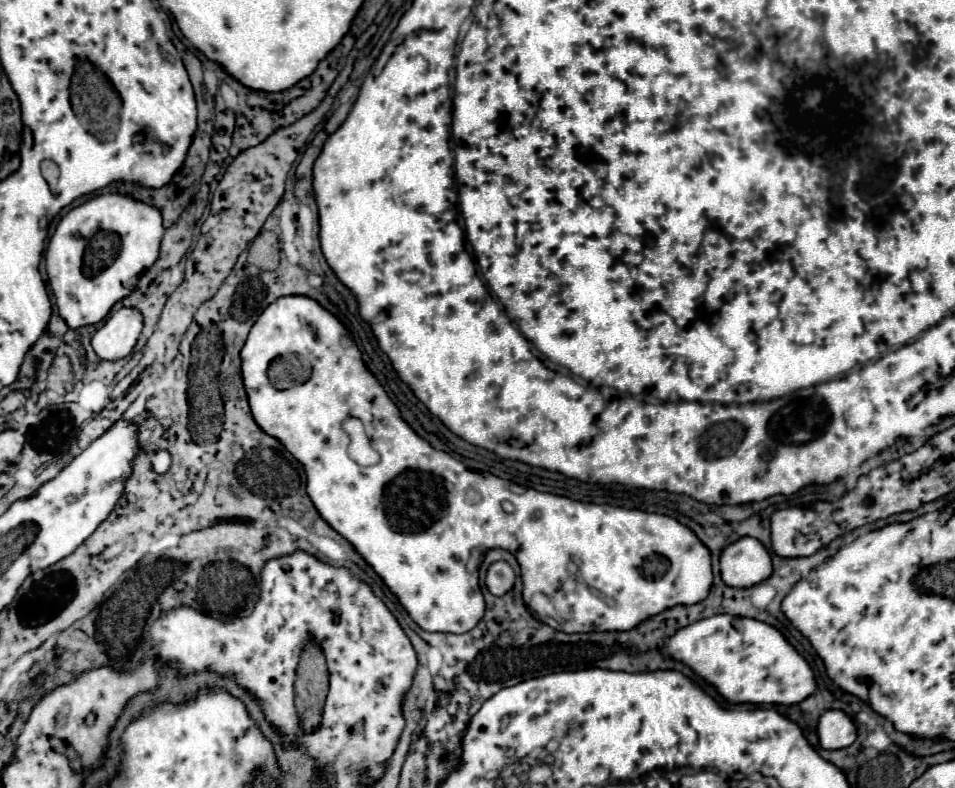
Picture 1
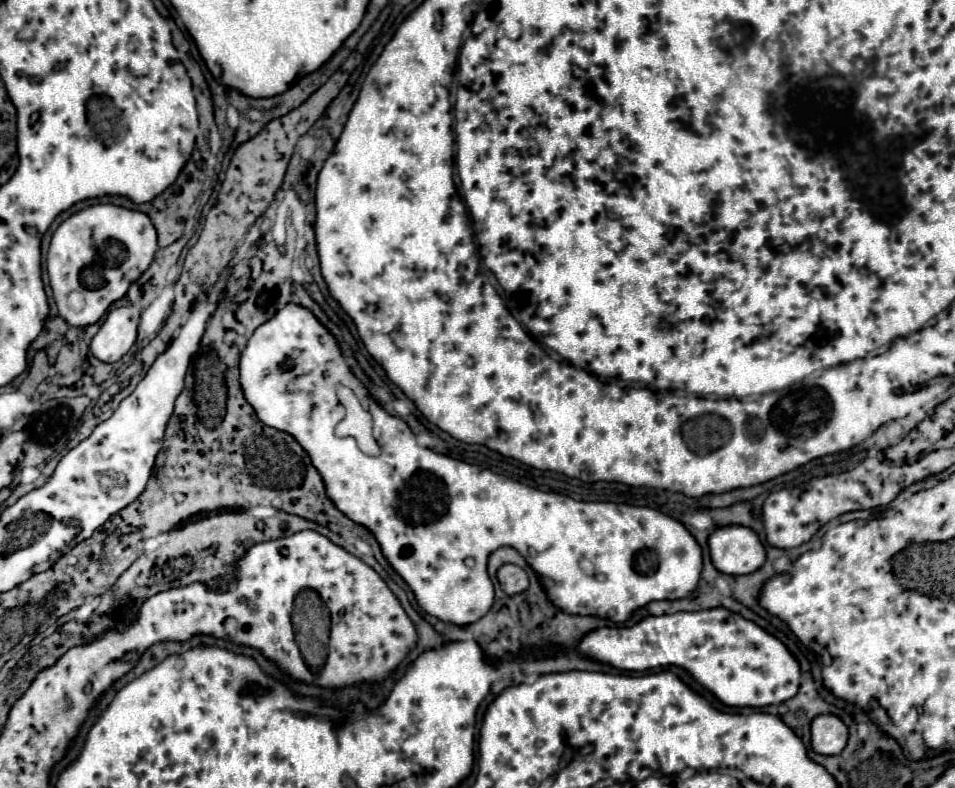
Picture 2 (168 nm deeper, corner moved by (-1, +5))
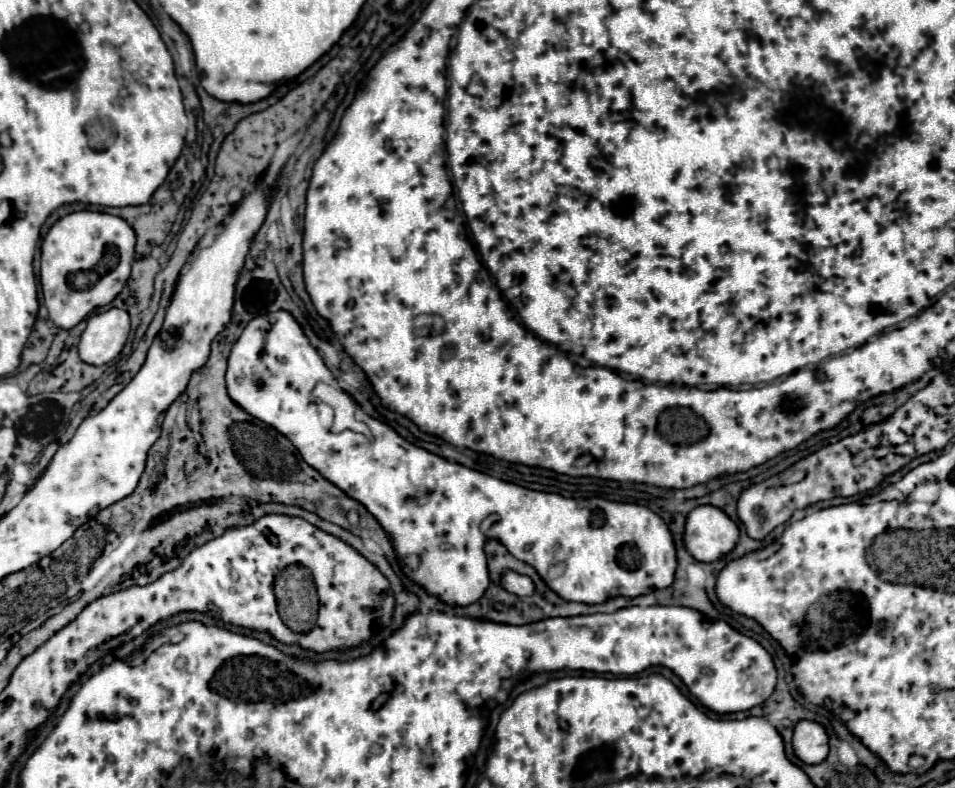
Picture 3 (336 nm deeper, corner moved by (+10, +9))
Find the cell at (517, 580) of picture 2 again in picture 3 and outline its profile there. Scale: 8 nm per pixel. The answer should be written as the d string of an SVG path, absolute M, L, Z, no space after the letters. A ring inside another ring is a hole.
M508 571L502 577L502 585L506 591L510 591L518 597L528 597L528 595L536 593L536 585L532 583L532 579L526 575L514 575L514 571Z

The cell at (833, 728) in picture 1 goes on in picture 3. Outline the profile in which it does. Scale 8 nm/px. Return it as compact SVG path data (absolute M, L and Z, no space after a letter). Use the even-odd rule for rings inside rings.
M800 721L794 727L792 747L794 747L794 755L802 763L816 765L822 763L828 755L828 735L820 723Z

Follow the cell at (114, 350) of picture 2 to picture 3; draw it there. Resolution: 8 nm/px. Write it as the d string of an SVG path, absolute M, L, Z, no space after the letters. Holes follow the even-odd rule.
M124 309L92 315L80 337L78 353L88 365L106 365L120 355L130 337L130 317Z

